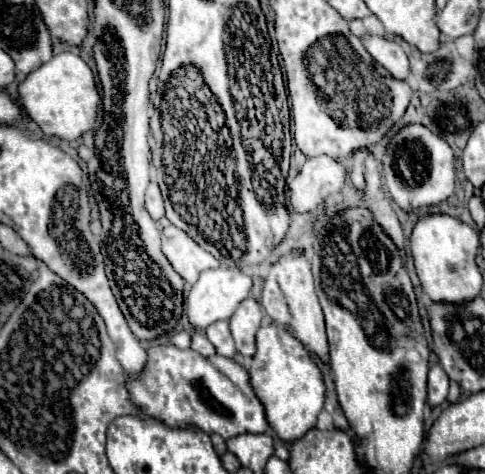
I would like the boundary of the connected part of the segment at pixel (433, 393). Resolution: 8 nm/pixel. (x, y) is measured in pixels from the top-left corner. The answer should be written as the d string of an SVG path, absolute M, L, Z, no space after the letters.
M440 364L432 366L428 372L428 404L440 406L448 396L448 376Z

